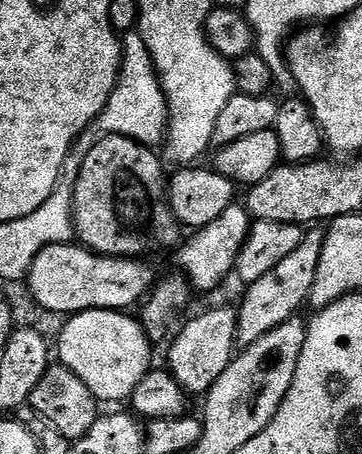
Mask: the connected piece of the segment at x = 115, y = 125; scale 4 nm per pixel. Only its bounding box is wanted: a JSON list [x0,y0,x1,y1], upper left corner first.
[77,30,168,152]

